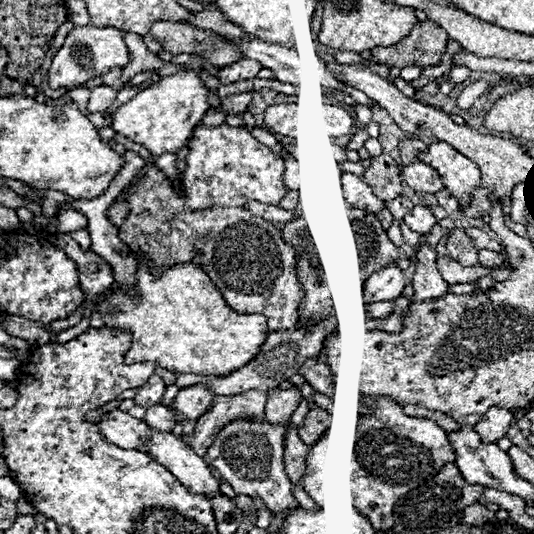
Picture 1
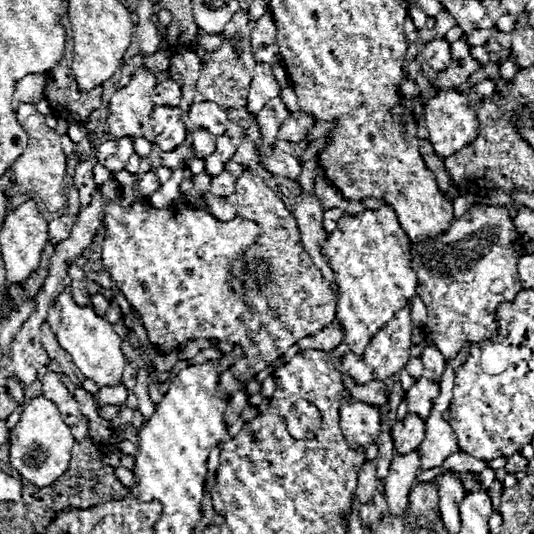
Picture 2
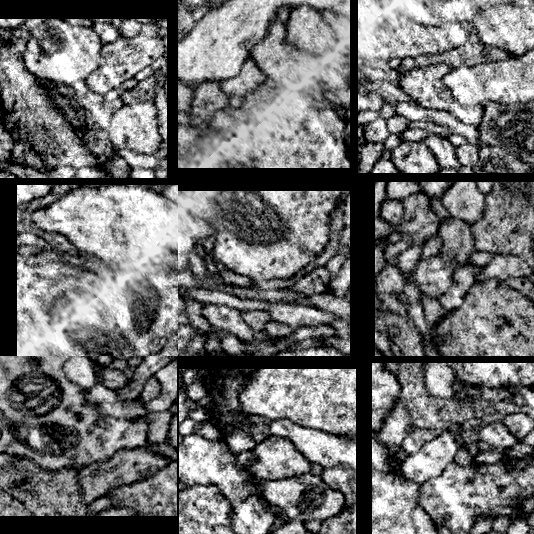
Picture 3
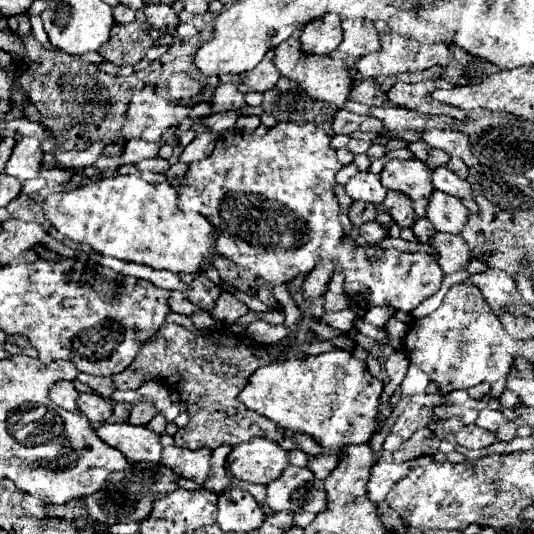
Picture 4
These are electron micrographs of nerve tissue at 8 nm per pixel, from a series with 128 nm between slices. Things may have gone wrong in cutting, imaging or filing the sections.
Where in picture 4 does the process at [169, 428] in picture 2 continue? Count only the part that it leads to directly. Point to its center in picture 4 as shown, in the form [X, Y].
[122, 217]

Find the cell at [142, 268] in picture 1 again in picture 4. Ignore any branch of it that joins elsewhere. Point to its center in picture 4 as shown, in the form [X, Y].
[331, 397]

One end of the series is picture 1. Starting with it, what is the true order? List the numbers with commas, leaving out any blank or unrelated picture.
1, 2, 3, 4

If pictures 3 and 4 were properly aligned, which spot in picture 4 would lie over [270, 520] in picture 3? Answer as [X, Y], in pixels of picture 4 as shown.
[261, 516]

